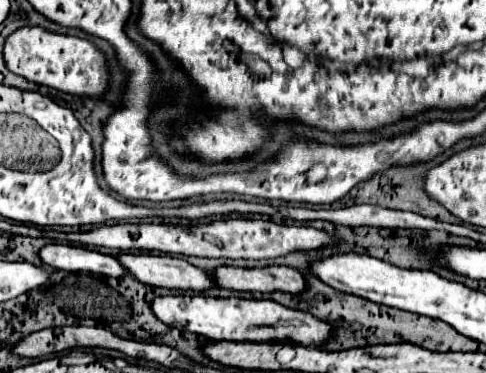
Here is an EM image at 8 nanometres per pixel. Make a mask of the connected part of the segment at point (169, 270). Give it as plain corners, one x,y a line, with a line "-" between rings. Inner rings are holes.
120,254
116,256
128,268
136,280
160,286
168,290
208,290
216,288
212,272
192,266
184,258
176,256
152,256
152,254

